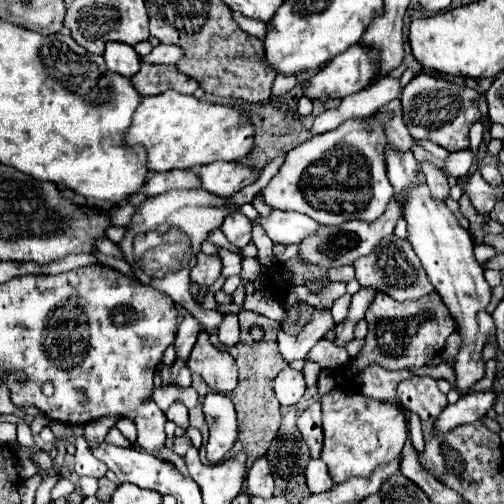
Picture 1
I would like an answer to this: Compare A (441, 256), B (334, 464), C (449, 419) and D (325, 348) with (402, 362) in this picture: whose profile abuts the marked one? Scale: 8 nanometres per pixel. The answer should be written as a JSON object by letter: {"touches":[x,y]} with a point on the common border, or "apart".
{"A":{"touches":[447,309]},"B":{"touches":[346,390]},"C":"apart","D":{"touches":[341,365]}}

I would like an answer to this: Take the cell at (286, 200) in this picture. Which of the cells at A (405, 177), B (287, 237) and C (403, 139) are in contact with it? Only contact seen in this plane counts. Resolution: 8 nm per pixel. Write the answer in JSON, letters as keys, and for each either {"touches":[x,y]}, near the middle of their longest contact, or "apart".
{"A":{"touches":[386,169]},"B":{"touches":[300,212]},"C":{"touches":[386,124]}}

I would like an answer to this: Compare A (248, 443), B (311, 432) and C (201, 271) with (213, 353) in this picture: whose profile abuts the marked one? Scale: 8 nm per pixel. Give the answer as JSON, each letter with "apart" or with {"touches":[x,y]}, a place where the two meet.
{"A":{"touches":[237,370]},"B":"apart","C":"apart"}

